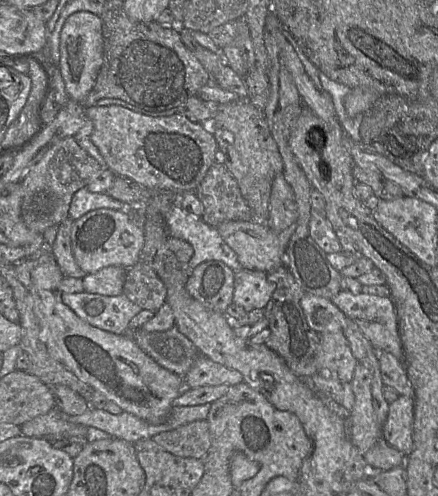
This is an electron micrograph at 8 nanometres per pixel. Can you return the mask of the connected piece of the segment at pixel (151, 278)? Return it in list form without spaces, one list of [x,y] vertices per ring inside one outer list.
[[[137,262],[126,272],[123,294],[142,309],[156,312],[166,301],[166,287],[146,264]]]

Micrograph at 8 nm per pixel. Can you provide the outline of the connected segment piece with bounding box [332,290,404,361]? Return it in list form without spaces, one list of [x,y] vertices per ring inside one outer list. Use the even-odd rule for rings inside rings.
[[[340,291],[332,302],[354,321],[374,349],[391,353],[403,361],[398,318],[391,297]]]

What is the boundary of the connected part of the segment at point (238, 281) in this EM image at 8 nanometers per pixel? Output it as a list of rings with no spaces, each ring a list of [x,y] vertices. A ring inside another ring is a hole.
[[[244,268],[234,272],[233,303],[246,312],[264,309],[275,289],[276,285],[268,281],[265,272]]]

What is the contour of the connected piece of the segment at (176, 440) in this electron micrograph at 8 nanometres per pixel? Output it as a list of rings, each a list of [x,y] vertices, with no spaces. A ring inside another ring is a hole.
[[[206,419],[160,432],[152,440],[166,451],[185,458],[203,459],[211,446],[209,424]]]

